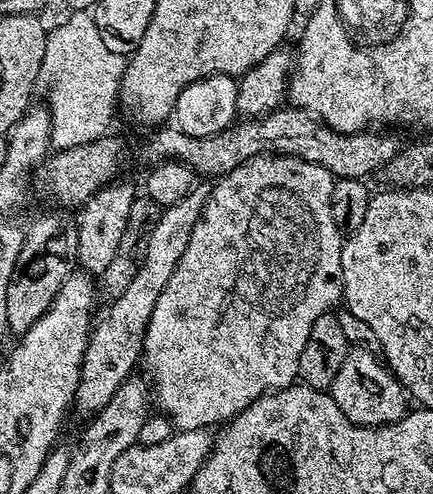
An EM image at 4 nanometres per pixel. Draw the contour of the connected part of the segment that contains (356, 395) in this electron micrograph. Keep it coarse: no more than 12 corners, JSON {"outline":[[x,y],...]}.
{"outline":[[349,348],[330,390],[356,425],[409,412],[400,380],[373,350]]}

